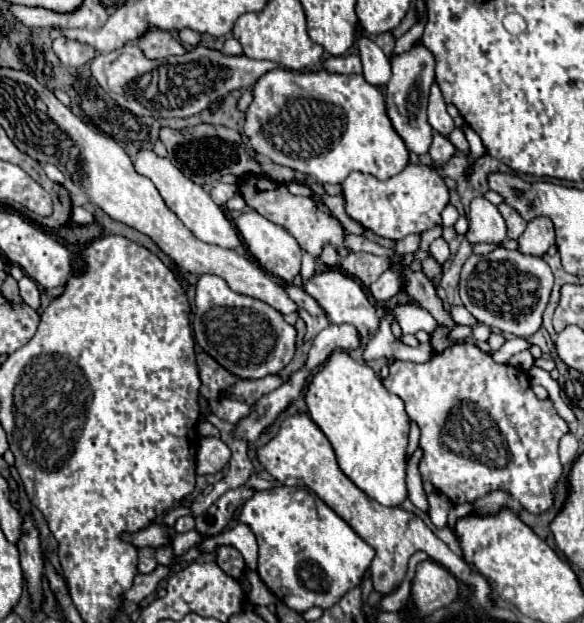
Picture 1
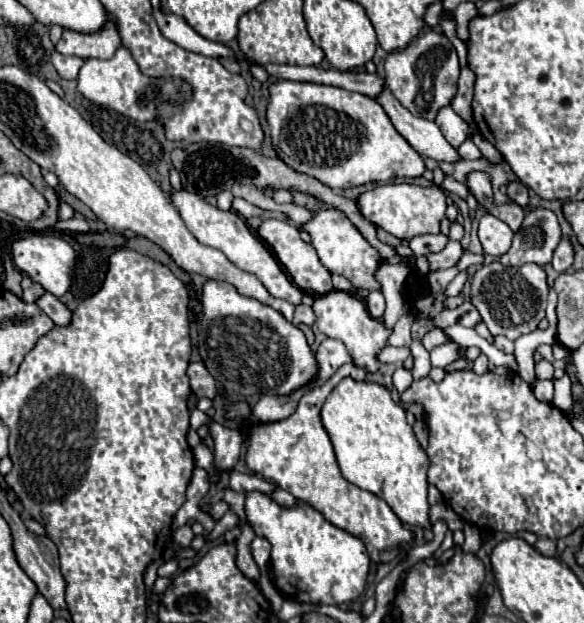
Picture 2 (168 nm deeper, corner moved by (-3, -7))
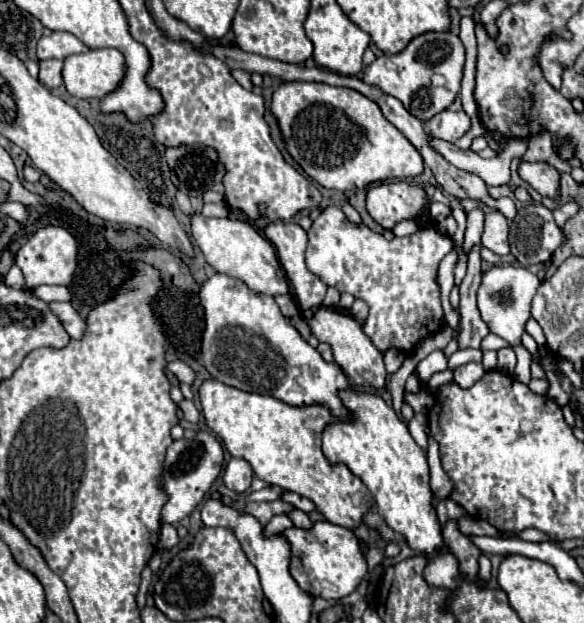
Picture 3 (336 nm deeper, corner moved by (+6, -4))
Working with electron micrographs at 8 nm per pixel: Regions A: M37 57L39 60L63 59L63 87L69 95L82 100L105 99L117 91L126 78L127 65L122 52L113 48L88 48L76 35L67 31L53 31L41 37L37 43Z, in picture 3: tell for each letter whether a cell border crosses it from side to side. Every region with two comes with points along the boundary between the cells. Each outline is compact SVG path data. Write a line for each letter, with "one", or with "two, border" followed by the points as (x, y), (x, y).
A: two, border (91, 49), (85, 52), (69, 54), (63, 59)

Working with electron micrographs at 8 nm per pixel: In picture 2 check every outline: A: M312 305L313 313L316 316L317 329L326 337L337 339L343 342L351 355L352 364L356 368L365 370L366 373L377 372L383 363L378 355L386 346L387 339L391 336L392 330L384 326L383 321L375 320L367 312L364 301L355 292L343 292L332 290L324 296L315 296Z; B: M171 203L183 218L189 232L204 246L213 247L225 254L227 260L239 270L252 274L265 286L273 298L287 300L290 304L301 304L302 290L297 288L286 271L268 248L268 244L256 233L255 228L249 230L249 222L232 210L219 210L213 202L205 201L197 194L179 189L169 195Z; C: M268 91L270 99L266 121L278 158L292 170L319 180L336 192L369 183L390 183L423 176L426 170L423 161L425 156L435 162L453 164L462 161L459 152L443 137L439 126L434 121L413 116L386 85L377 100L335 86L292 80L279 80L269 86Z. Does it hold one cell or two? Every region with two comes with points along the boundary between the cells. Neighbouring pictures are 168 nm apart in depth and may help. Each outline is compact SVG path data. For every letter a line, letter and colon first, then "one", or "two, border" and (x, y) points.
A: one
B: one
C: two, border (377, 100), (388, 115), (396, 131), (423, 156)

